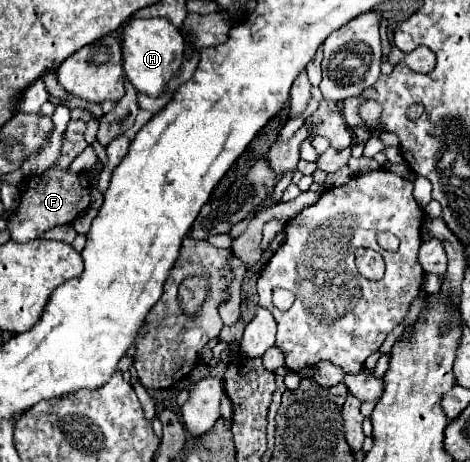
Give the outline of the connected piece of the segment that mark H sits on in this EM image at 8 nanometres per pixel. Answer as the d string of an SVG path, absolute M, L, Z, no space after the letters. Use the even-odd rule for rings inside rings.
M129 19L121 25L121 49L123 71L127 79L133 83L133 87L145 95L159 97L165 91L167 81L179 71L183 63L185 39L169 19Z

